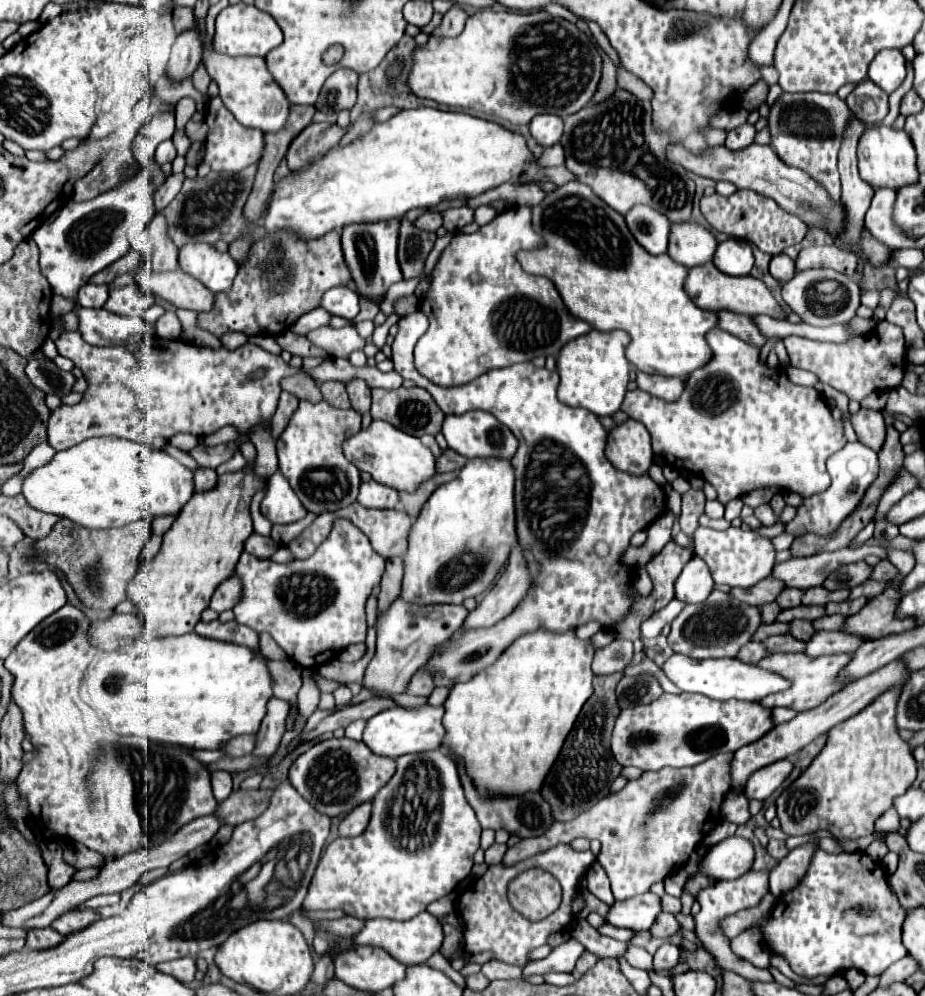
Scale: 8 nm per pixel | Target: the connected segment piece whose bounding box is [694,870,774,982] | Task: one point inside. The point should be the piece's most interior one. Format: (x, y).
(727, 897)

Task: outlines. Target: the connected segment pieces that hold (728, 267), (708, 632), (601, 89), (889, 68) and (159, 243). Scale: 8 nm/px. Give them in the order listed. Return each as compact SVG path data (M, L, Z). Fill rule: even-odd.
M728 238L718 244L712 262L720 272L728 276L746 276L754 266L754 256L748 242Z
M712 590L712 594L700 604L688 604L686 610L672 622L672 630L668 634L668 646L676 654L686 654L696 660L706 658L734 658L738 650L752 640L754 632L762 624L760 608L738 602L726 592Z
M604 60L602 80L598 84L598 90L592 98L592 102L602 102L602 100L610 98L610 94L614 94L614 90L616 90L616 66L612 64L612 60Z
M882 50L872 60L868 78L884 92L892 94L906 78L906 58L900 50Z
M160 212L152 218L148 230L154 242L154 254L152 254L154 270L176 270L178 268L178 248L174 246L174 242L170 242L170 236L166 232L166 218Z

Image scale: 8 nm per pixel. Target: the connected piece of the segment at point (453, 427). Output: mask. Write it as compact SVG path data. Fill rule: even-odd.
M466 412L462 416L446 416L442 434L448 446L466 458L510 460L518 448L518 438L506 426L502 426L490 412Z

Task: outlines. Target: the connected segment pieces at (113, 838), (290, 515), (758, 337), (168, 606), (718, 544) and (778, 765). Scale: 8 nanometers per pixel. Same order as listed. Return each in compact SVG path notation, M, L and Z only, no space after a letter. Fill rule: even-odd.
M62 606L50 618L42 620L4 660L14 676L12 702L22 712L24 734L30 736L38 754L24 764L16 778L16 792L26 802L34 828L44 828L56 838L70 838L96 850L106 860L116 860L128 852L148 850L170 840L184 824L198 816L212 814L218 806L210 786L206 764L196 760L188 748L174 744L154 744L146 738L116 736L104 730L98 714L80 700L82 676L98 654L86 638L90 622L74 606Z
M280 472L268 480L268 492L260 504L260 512L272 524L290 524L306 516L306 508Z
M720 310L718 312L718 326L722 330L728 330L730 334L742 338L744 342L750 342L752 346L762 348L764 342L768 338L762 338L762 334L758 334L758 328L754 326L752 318L744 316L744 314L734 314L730 310Z
M248 464L242 472L220 476L214 490L194 494L186 502L164 534L160 552L138 570L126 588L126 598L136 606L136 614L144 620L148 634L182 636L194 630L214 590L234 574L242 554L242 542L254 530L250 502L262 486L264 480L254 476L252 464Z
M699 526L694 534L694 550L697 556L702 558L709 567L715 585L728 584L728 586L754 586L754 582L760 582L768 574L772 574L774 566L774 548L768 538L758 536L754 530L742 530L742 528L728 528L724 532Z
M778 760L758 772L754 772L746 782L746 796L756 800L766 800L792 772L794 764L788 760Z

